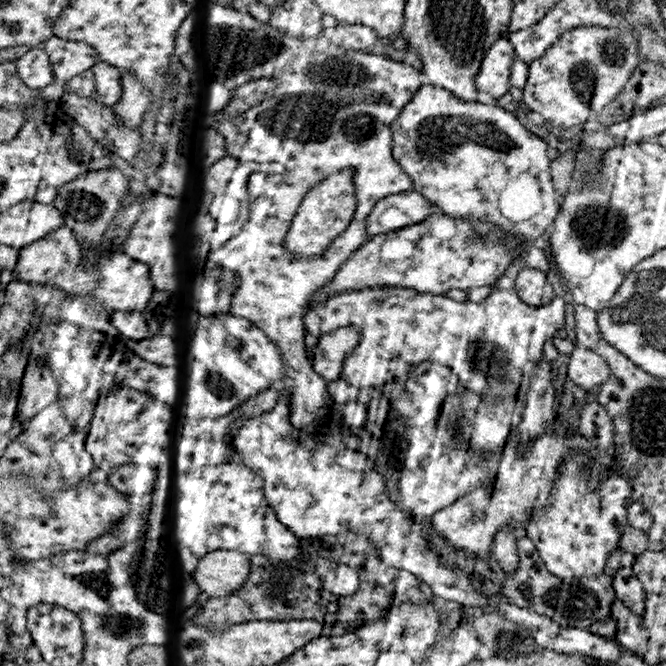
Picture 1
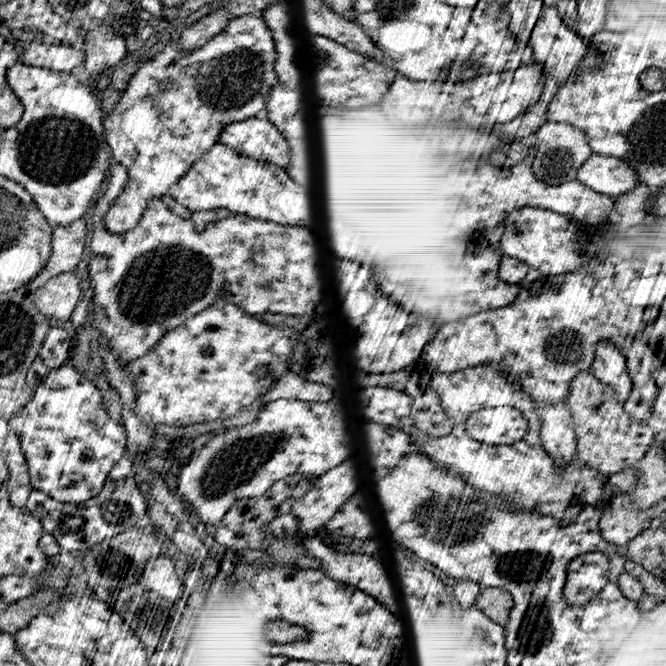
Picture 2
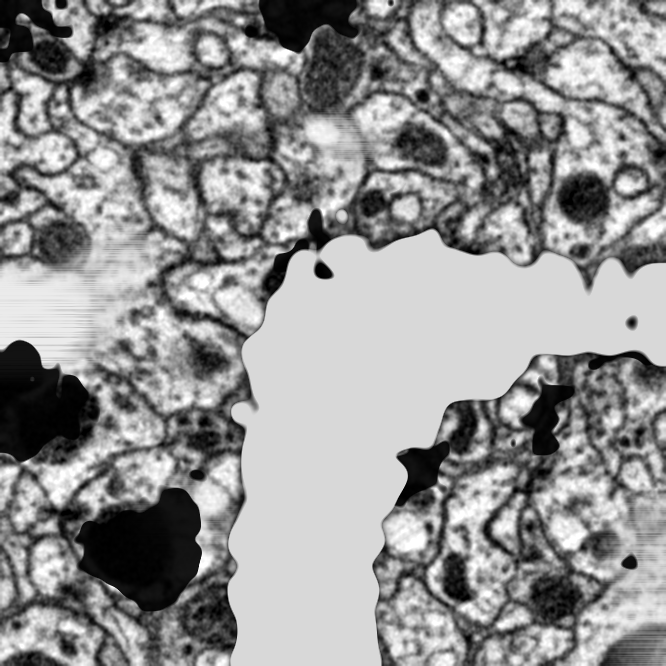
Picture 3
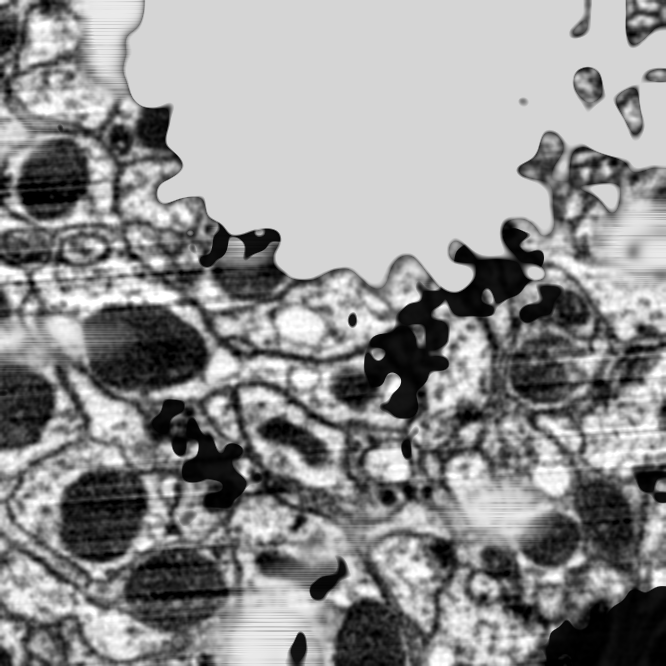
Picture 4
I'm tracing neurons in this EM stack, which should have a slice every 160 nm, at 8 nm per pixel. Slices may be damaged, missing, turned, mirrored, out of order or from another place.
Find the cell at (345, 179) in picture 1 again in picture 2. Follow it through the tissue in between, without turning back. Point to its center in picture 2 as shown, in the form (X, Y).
(472, 197)

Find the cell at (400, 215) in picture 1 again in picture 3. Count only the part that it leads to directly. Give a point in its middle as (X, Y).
(375, 224)

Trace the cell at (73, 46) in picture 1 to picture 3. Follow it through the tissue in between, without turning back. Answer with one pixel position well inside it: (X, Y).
(35, 119)

